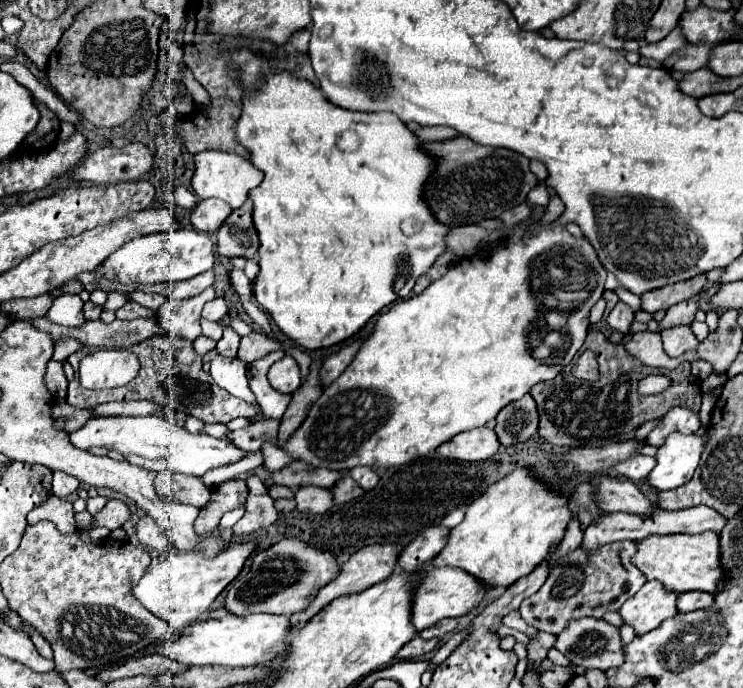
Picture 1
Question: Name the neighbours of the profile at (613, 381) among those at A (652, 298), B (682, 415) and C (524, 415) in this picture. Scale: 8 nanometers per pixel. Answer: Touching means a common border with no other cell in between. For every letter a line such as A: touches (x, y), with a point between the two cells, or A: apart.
A: apart
B: touches (680, 406)
C: touches (537, 412)

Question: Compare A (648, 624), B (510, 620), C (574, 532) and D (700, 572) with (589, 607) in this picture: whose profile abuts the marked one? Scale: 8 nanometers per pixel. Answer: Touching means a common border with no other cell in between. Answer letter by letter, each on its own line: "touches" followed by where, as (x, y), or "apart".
A: touches (631, 596)
B: touches (525, 621)
C: touches (567, 553)
D: touches (636, 566)

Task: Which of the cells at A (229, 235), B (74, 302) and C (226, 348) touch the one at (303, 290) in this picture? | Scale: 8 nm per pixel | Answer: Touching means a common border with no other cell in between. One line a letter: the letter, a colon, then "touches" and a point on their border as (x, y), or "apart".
A: touches (258, 239)
B: apart
C: apart

